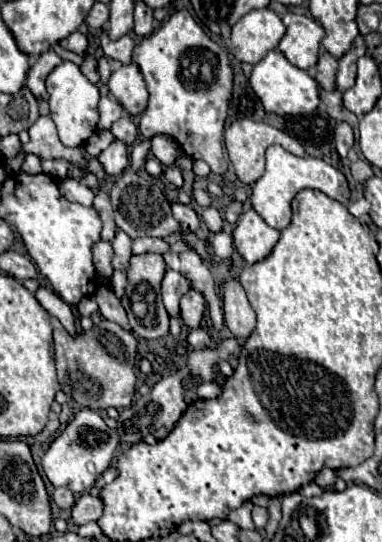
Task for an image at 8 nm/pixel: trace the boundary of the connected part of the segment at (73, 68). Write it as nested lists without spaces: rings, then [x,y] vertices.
[[[64,61],[58,65],[46,79],[46,89],[50,93],[50,117],[58,127],[58,137],[66,147],[78,147],[88,141],[88,137],[96,131],[98,123],[98,87],[92,85],[78,69],[78,65]]]

